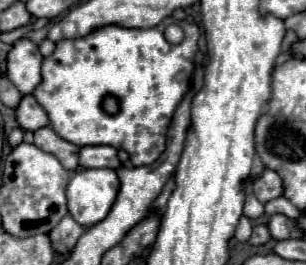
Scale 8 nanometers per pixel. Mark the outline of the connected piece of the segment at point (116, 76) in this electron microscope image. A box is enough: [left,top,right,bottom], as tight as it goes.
[33,18,199,166]

